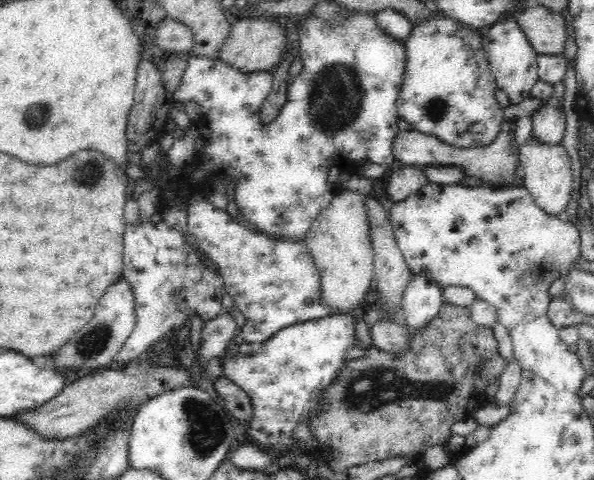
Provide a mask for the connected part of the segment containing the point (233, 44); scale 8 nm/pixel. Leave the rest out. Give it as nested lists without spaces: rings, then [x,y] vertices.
[[[243,18],[232,25],[229,37],[223,44],[218,57],[221,61],[232,65],[243,73],[253,73],[272,69],[279,65],[284,58],[283,53],[289,51],[290,40],[285,32],[285,22],[279,19]]]

